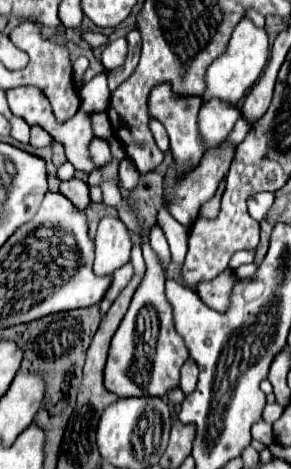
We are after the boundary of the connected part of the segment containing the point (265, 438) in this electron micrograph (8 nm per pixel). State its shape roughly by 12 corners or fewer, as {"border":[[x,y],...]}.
{"border":[[256,423],[252,437],[264,445],[272,443],[272,427]]}

